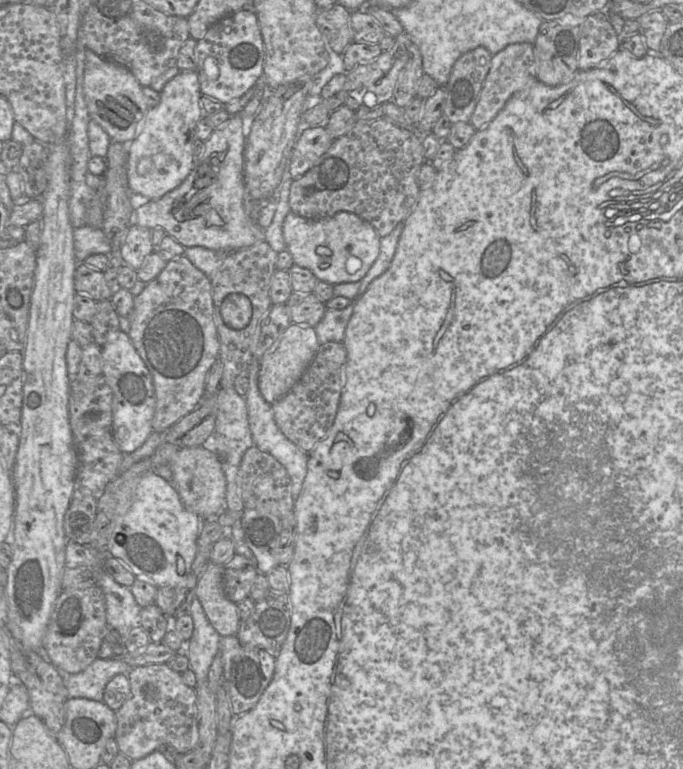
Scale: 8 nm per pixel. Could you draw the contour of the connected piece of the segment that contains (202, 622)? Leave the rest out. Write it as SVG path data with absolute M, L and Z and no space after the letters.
M196 597L189 608L194 631L183 652L189 659L189 668L195 673L197 684L208 682L208 672L219 652L221 636L209 622L201 602Z

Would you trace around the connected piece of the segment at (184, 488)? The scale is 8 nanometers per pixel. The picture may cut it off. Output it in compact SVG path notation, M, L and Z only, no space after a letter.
M203 446L179 447L170 462L172 481L169 482L176 490L184 507L198 515L203 521L217 521L217 516L225 509L226 478L220 458Z

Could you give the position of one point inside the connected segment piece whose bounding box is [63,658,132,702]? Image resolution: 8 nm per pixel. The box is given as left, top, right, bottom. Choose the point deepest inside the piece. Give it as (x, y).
(90, 684)

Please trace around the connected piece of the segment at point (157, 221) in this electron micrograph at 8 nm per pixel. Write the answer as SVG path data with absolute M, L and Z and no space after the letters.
M239 113L230 116L224 125L212 131L210 137L204 141L203 153L193 161L190 173L178 187L159 199L136 198L133 223L148 229L162 228L184 248L200 246L216 252L231 253L264 241L264 229L257 224L257 221L247 216L243 206L243 151L243 118Z

